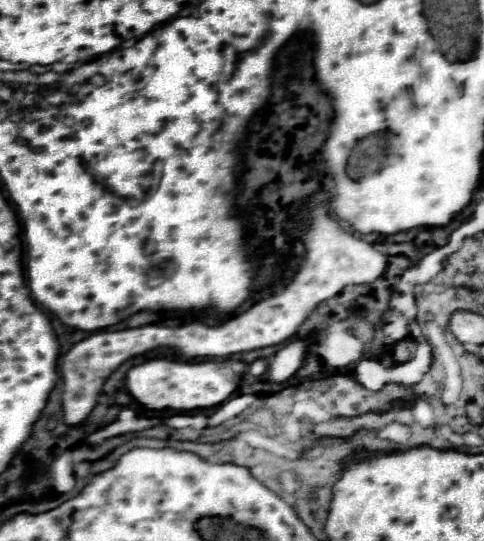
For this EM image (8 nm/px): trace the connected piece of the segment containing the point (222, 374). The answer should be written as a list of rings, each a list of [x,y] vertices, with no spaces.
[[[152,359],[142,365],[136,365],[128,371],[128,391],[130,395],[148,409],[174,409],[174,411],[192,411],[192,409],[212,409],[224,403],[240,383],[244,373],[244,363],[240,361],[176,361],[176,359]]]

